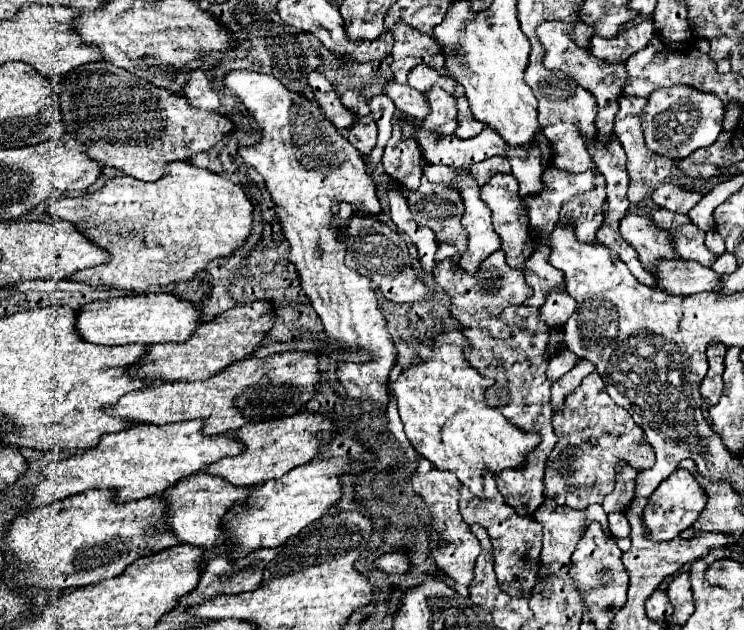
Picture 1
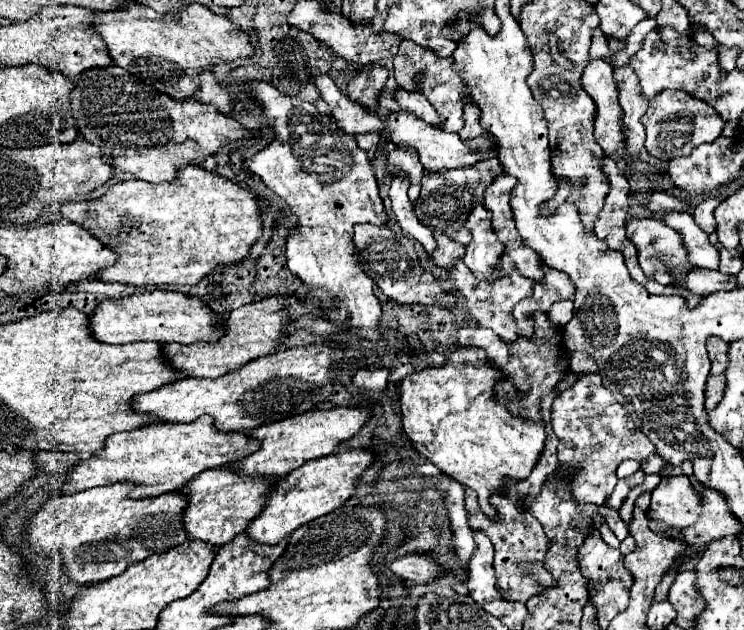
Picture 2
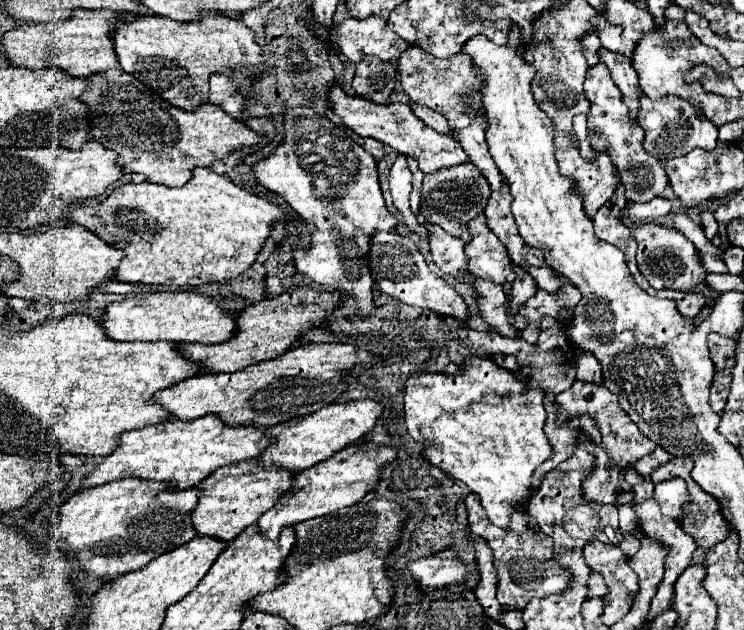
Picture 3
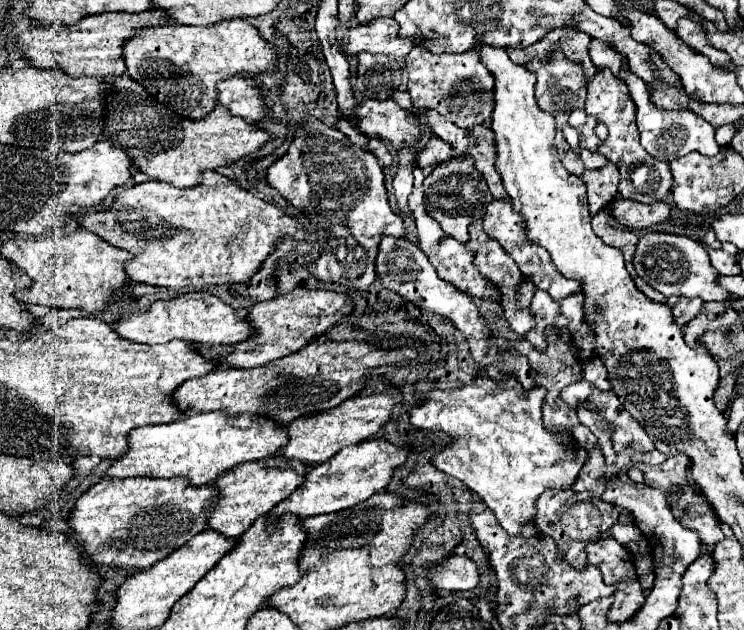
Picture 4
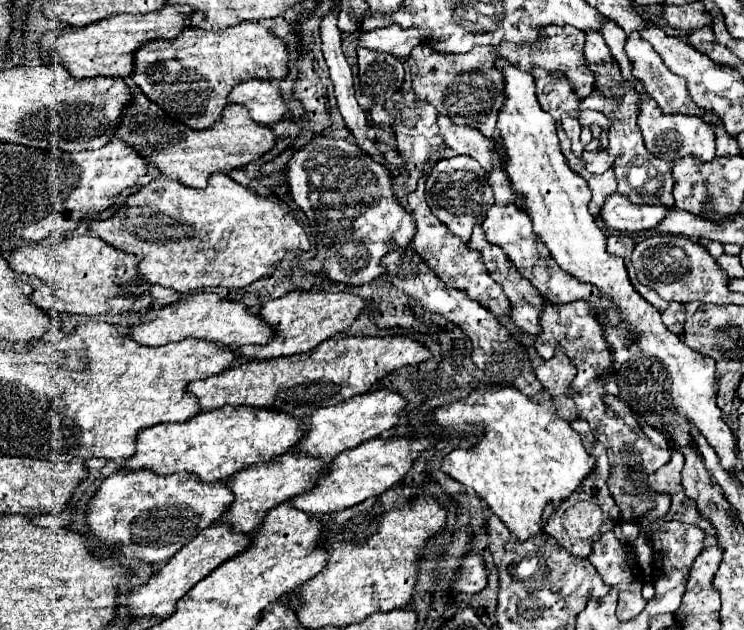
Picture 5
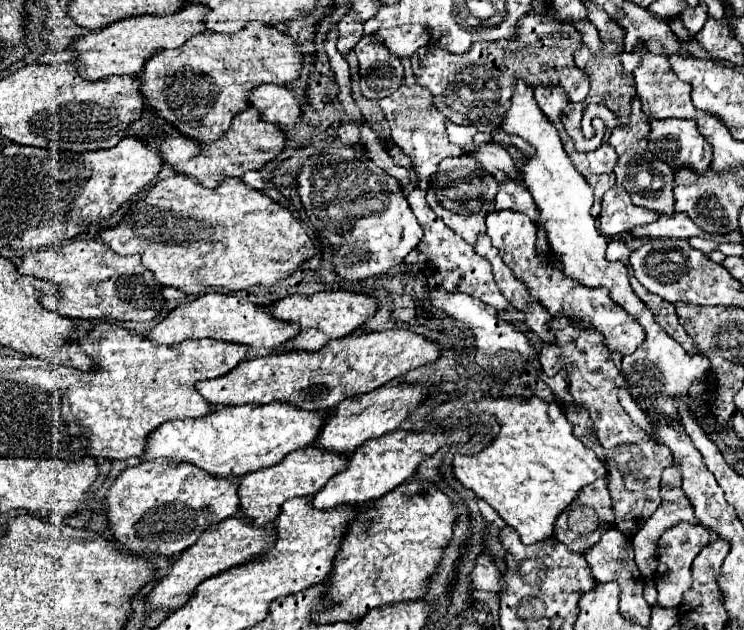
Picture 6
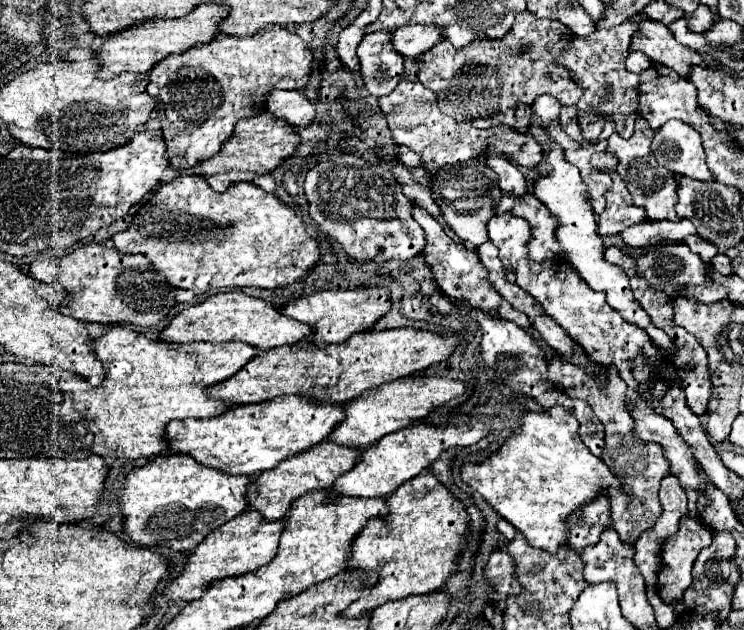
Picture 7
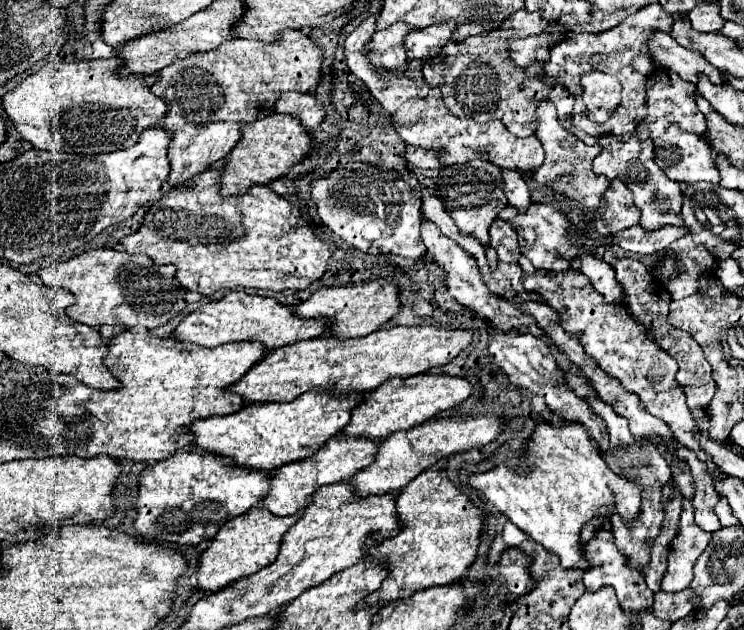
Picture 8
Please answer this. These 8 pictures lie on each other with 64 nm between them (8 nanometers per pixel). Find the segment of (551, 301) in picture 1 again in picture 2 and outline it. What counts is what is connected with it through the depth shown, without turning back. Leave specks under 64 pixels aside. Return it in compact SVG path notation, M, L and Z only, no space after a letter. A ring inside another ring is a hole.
M558 300L558 302L552 304L552 308L548 310L548 318L552 318L552 322L556 322L558 328L566 326L573 315L574 303L571 300Z

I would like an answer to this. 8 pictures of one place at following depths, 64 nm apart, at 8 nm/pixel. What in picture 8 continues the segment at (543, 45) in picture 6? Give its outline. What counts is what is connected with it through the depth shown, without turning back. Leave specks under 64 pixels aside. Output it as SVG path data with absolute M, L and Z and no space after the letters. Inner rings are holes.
M518 10L500 28L492 32L468 36L464 42L450 40L448 44L444 44L444 48L440 48L438 56L434 56L432 60L424 60L422 64L424 82L428 82L428 86L438 88L442 92L442 100L446 108L454 112L454 116L460 116L462 120L470 118L476 122L502 120L512 134L520 138L532 136L536 130L534 108L542 98L550 98L556 102L560 122L572 114L572 106L576 102L574 94L562 84L552 84L552 82L542 84L544 80L540 80L540 68L544 68L544 64L532 64L532 68L524 72L512 68L512 60L508 56L508 40L538 36L540 32L544 32L544 28L550 30L552 26L538 12L530 14L528 10Z

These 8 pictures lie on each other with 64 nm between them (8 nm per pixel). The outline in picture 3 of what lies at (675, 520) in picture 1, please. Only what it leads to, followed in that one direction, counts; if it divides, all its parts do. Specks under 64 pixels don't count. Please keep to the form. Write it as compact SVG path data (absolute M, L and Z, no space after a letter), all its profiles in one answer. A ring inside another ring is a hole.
M672 478L658 482L654 488L654 500L660 504L664 516L672 516L680 520L680 508L684 508L684 500L688 500L686 480Z

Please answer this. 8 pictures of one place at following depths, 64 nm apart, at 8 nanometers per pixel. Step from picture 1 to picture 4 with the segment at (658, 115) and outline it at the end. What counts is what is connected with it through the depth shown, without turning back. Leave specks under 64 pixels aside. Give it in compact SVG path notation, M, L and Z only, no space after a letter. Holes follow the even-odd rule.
M622 72L620 78L626 82L630 96L636 104L636 124L638 124L638 130L642 136L642 146L656 160L672 162L672 160L676 160L676 158L692 152L692 150L698 150L704 156L714 156L720 150L720 146L714 140L716 130L702 116L698 116L692 110L662 110L650 100L648 88L638 76L634 76L632 72Z

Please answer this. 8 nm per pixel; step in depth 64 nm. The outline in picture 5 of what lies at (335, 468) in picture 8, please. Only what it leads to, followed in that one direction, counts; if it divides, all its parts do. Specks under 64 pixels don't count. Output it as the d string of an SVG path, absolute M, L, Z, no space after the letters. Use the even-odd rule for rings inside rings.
M280 454L272 458L270 462L264 464L252 464L252 468L244 468L244 472L236 472L232 480L226 480L226 486L234 494L234 502L230 508L218 518L220 524L228 524L232 532L244 532L250 534L256 526L262 524L262 518L266 512L288 498L308 490L314 486L314 480L320 470L326 470L328 464L318 460L318 458L308 458L308 456L296 456L296 454Z

